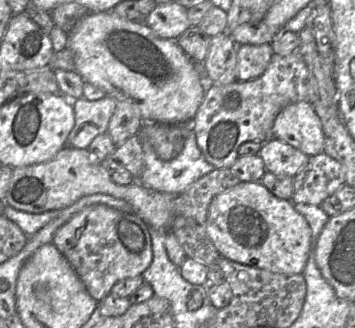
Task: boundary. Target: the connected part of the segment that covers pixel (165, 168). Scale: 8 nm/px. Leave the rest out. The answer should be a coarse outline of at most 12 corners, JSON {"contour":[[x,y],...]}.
{"contour":[[190,130],[182,152],[158,158],[142,136],[146,188],[182,193],[216,169]]}

